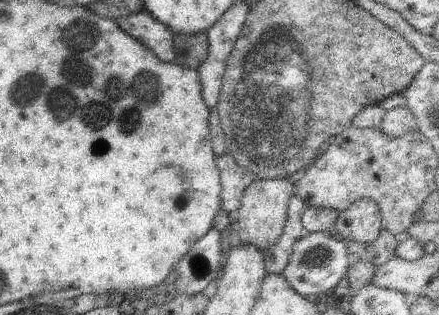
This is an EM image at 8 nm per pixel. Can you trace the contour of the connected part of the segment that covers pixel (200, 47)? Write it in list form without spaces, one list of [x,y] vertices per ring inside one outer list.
[[[175,34],[174,62],[181,67],[196,70],[208,56],[208,39],[205,34]]]

